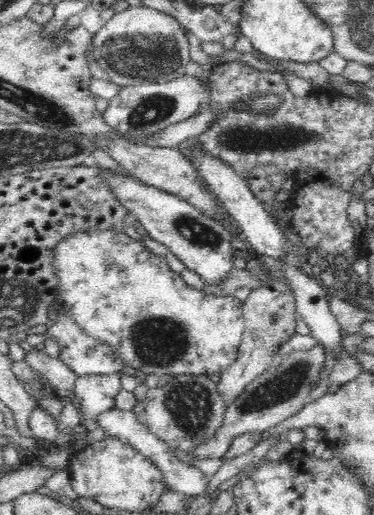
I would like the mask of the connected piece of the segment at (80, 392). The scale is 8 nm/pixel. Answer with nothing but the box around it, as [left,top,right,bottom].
[72,374,121,439]

